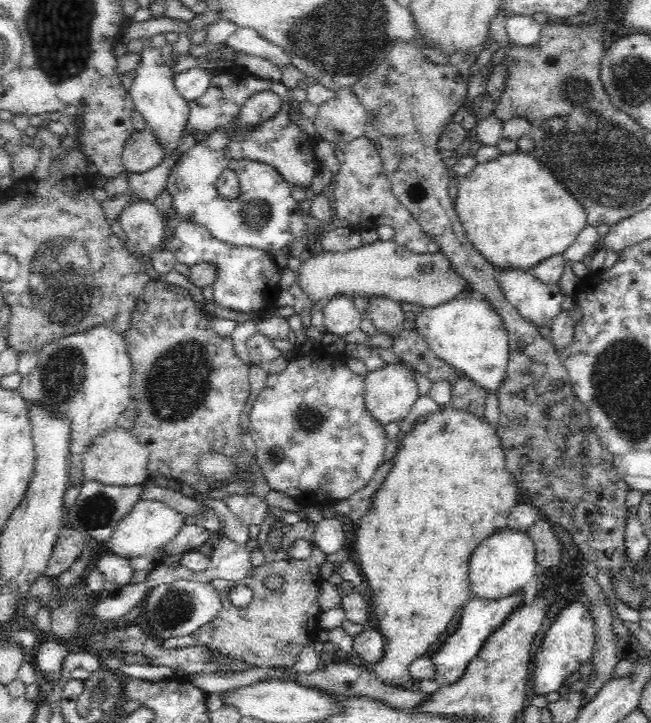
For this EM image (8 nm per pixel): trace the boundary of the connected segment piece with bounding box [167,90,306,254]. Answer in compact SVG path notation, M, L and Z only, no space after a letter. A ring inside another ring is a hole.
M272 90L254 93L244 102L240 114L228 128L210 132L206 140L196 143L180 156L167 178L167 190L172 196L171 207L176 211L177 222L199 224L224 244L237 248L253 247L268 254L289 250L293 242L303 240L306 214L291 195L291 186L284 177L269 164L247 158L232 159L227 152L230 134L257 127L276 115L281 104L282 99ZM226 168L233 170L239 180L239 196L234 199L222 197L214 185Z

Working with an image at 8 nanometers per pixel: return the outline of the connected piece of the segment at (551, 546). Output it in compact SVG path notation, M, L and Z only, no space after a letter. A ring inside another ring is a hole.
M538 518L531 528L526 531L535 546L535 561L539 569L550 568L560 562L560 544L552 532L552 528Z

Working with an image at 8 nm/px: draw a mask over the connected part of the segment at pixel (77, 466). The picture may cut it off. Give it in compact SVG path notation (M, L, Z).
M94 326L90 330L77 332L45 344L38 351L38 364L32 374L24 377L16 389L28 406L40 405L50 415L68 420L70 423L70 454L68 464L68 488L84 480L82 468L83 452L92 441L108 430L118 426L118 417L132 405L132 365L124 334L106 326Z

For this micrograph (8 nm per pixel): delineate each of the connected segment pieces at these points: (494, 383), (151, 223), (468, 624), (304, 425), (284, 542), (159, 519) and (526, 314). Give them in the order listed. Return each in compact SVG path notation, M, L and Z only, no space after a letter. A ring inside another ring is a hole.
M462 293L438 308L425 308L416 314L416 331L424 337L436 356L466 374L473 384L487 392L498 391L506 378L509 336L494 308L472 293Z
M138 198L122 209L118 219L128 242L143 255L148 256L160 248L165 238L165 226L153 203Z
M521 591L512 596L504 596L500 600L482 600L472 596L466 599L462 612L460 612L458 627L431 658L435 666L433 681L441 686L446 686L460 680L460 677L466 672L469 662L481 651L486 638L505 622L506 617L513 610L516 610L524 602L523 598L524 593Z
M299 357L278 374L284 390L274 392L270 377L268 386L256 398L249 414L249 434L257 451L257 464L272 490L284 492L302 507L312 504L334 503L350 498L357 490L366 486L383 462L384 449L388 440L384 427L370 416L365 407L364 377L351 372L347 366L322 360L318 368L306 372L306 362ZM268 450L282 450L282 460L271 461Z
M270 513L259 525L260 532L256 541L259 550L262 550L265 556L264 563L250 569L250 572L240 580L240 584L252 589L252 600L256 598L256 606L248 605L244 609L222 606L210 622L197 628L192 634L160 641L162 648L203 646L256 667L288 668L298 660L302 646L315 641L314 636L319 628L317 620L322 610L317 601L318 588L322 583L320 568L326 562L326 555L315 545L313 532L316 524L304 517L297 524L282 527L280 548L272 548L268 541L269 530L278 524L277 520L276 516ZM298 538L305 538L312 546L311 555L306 559L294 559L288 555L288 550L292 548L293 542ZM272 574L283 580L281 589L277 593L268 593L264 587L264 580Z
M140 499L118 522L112 531L111 537L104 542L106 548L112 553L129 560L134 557L146 556L148 553L156 553L156 550L167 542L170 542L184 526L184 516L170 508L163 502Z
M500 270L499 286L518 315L539 326L550 326L567 298L558 284L540 283L530 270Z

